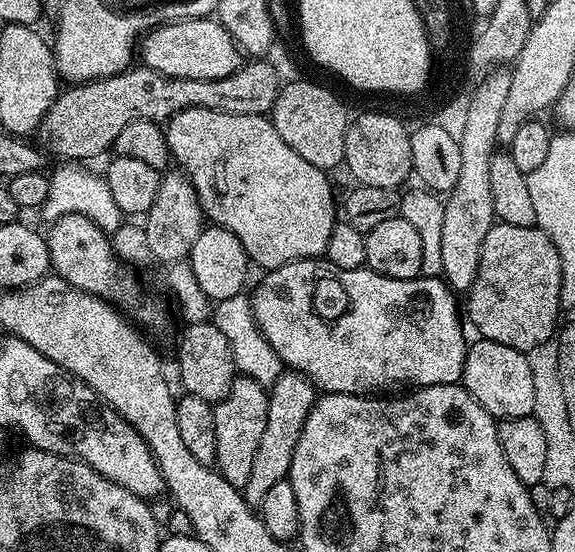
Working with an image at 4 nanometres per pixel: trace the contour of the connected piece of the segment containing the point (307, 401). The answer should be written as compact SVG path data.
M285 370L267 389L267 394L266 430L262 430L262 442L258 442L258 454L254 454L250 482L246 482L246 486L242 489L244 501L253 506L259 506L262 498L266 498L270 486L287 480L290 462L294 458L294 446L298 446L302 426L316 404L318 389L302 373Z

